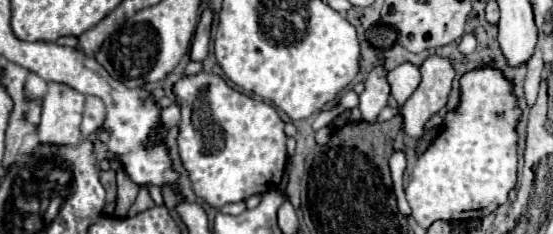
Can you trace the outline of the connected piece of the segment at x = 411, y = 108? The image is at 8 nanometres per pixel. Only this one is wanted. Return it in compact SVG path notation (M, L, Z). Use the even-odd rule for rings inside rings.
M431 56L427 58L421 66L421 84L415 90L415 94L405 102L403 108L393 110L393 108L383 108L383 112L379 114L377 122L385 122L391 120L395 114L403 114L405 116L405 132L413 138L421 138L423 136L423 126L425 122L445 106L447 102L447 92L451 88L451 82L455 78L453 66L449 60L439 58L439 56Z

